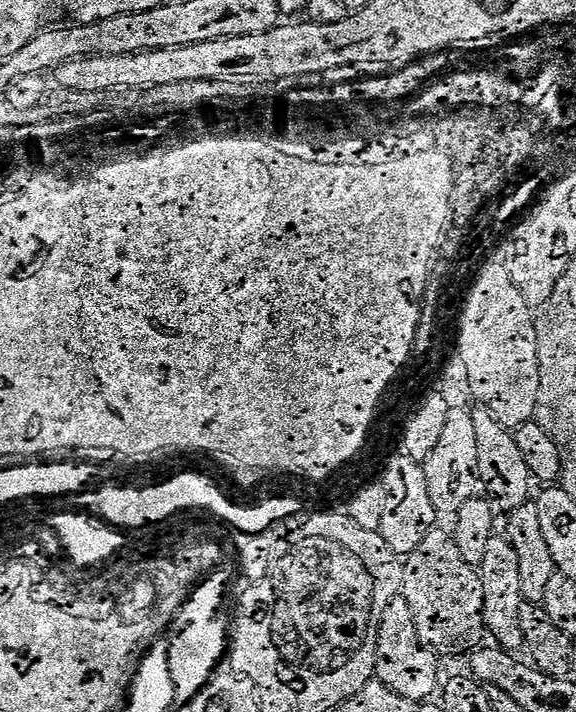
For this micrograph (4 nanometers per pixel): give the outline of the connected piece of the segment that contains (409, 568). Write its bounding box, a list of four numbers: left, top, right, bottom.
[402,526,486,656]

